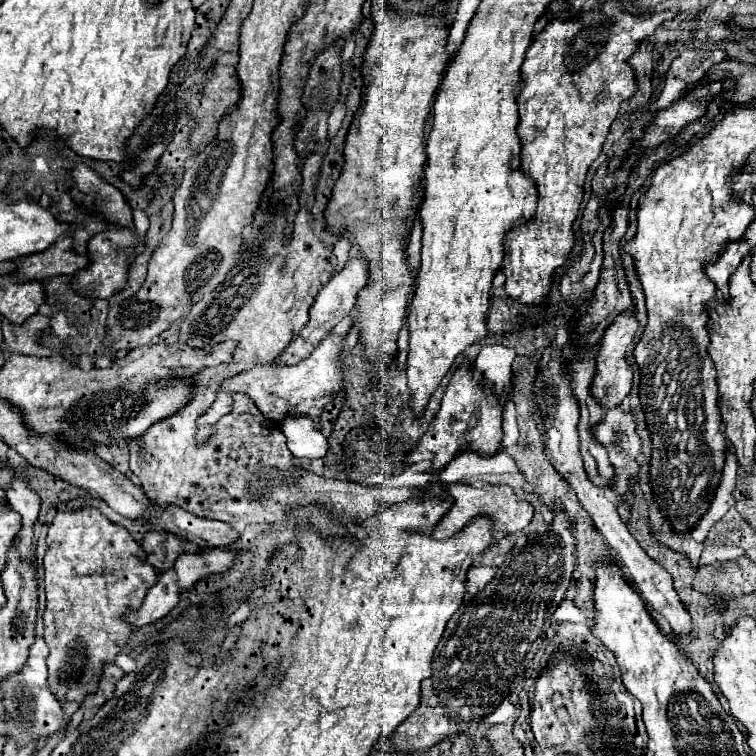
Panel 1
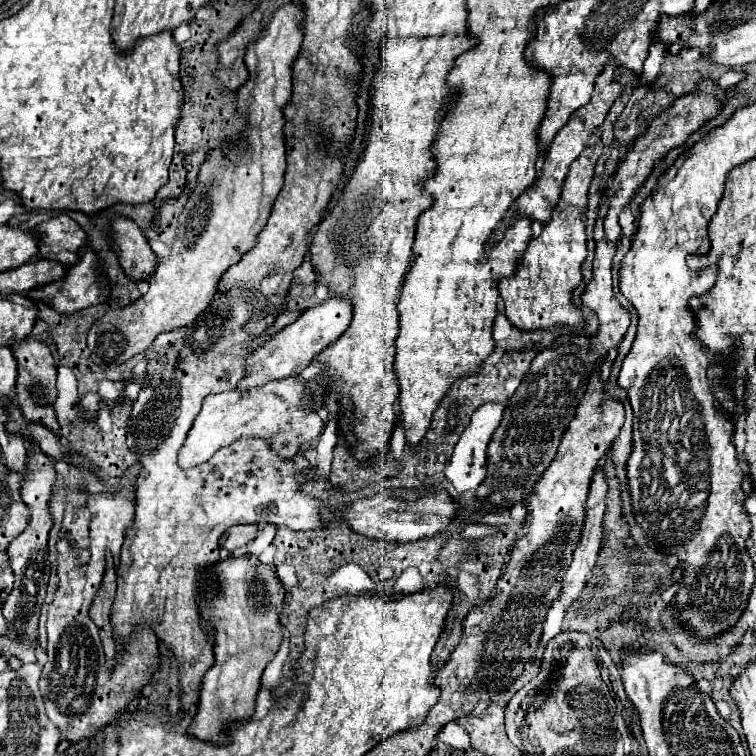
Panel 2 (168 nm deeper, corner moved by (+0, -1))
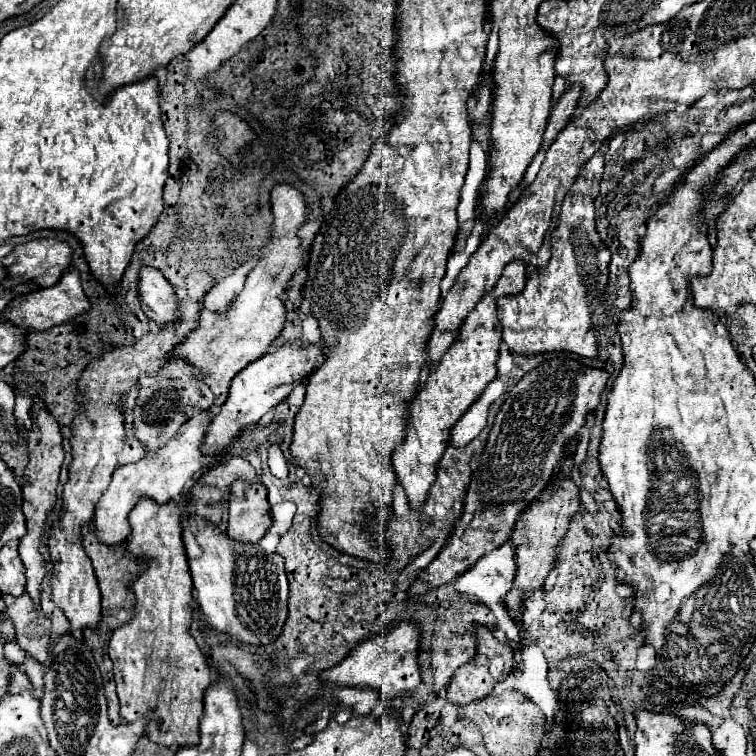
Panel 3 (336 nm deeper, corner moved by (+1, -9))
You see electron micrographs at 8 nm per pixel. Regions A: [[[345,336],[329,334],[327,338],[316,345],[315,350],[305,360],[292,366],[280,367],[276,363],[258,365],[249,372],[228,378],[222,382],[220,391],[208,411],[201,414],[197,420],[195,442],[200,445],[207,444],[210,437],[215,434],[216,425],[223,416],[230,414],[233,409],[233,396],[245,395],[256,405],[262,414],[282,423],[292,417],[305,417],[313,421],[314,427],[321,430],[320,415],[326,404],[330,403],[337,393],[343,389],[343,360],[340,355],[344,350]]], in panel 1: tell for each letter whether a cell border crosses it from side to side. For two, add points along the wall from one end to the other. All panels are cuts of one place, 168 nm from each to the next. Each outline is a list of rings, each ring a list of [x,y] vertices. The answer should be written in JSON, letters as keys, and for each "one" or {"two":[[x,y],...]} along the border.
{"A":"one"}

